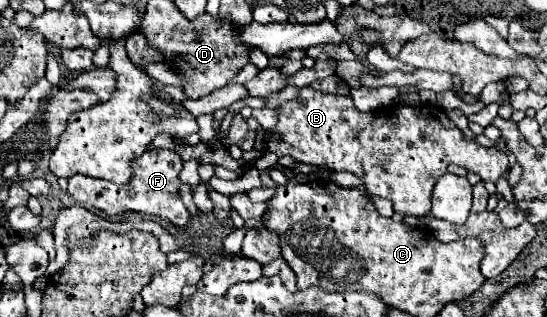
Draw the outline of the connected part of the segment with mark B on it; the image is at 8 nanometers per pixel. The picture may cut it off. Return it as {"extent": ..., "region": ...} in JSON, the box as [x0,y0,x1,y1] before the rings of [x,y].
{"extent":[268,86,508,216],"region":[[[310,86],[302,88],[298,96],[276,108],[278,124],[268,130],[268,152],[274,152],[278,158],[292,156],[298,162],[306,162],[312,166],[322,166],[332,172],[352,172],[358,176],[372,196],[390,198],[394,202],[394,210],[402,216],[426,216],[430,212],[430,194],[436,180],[446,174],[446,168],[452,160],[458,160],[460,166],[468,166],[468,172],[478,174],[484,182],[496,182],[502,172],[508,168],[508,158],[496,146],[484,148],[474,140],[466,138],[462,130],[446,116],[440,106],[434,104],[404,104],[394,102],[384,108],[384,112],[360,112],[354,108],[352,96],[346,94],[324,94]]]}

